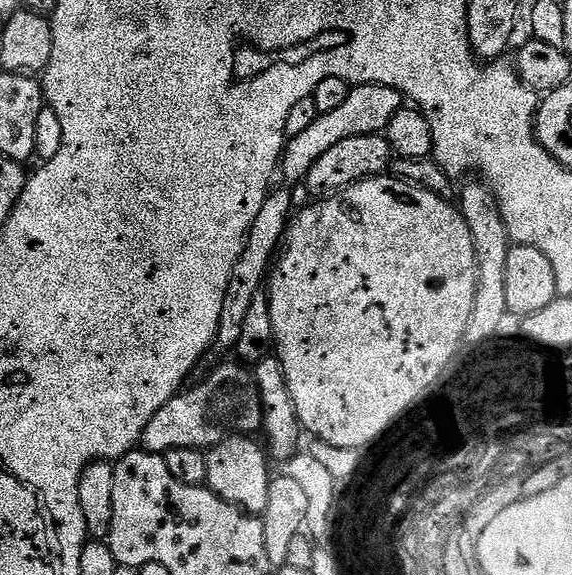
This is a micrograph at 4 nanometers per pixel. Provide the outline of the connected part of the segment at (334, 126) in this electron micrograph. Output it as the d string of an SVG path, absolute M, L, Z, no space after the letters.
M384 85L351 86L350 96L348 101L344 101L344 105L332 109L332 113L318 114L316 121L312 121L311 127L305 133L286 140L280 160L281 175L283 174L289 183L305 180L315 161L324 157L324 153L328 153L332 145L340 145L340 141L348 137L383 134L388 121L392 121L392 117L396 117L396 113L401 111L403 106L403 97L396 89L388 89Z

